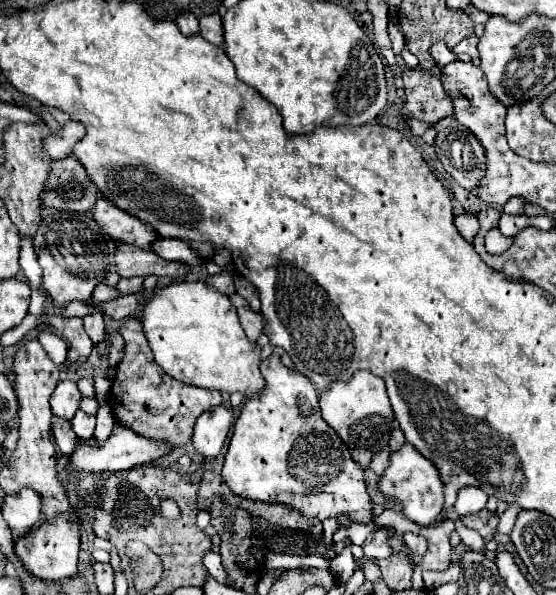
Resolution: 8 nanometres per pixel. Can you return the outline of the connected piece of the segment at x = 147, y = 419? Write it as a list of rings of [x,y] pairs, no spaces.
[[[134,318],[124,320],[120,334],[126,340],[126,348],[124,348],[124,358],[116,368],[116,380],[112,384],[114,416],[126,426],[132,426],[132,430],[136,430],[138,434],[144,434],[146,438],[172,442],[174,448],[184,446],[192,436],[192,428],[198,416],[204,410],[210,410],[210,406],[222,404],[220,392],[188,386],[176,382],[174,378],[168,378],[168,374],[164,374],[164,370],[156,366],[152,350],[148,350],[148,340],[144,338],[140,320]]]

